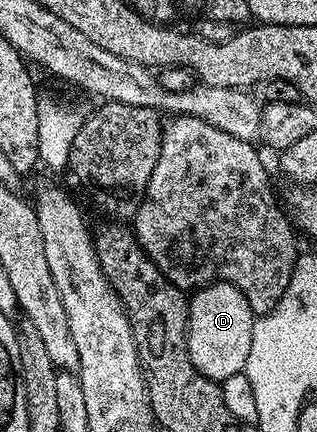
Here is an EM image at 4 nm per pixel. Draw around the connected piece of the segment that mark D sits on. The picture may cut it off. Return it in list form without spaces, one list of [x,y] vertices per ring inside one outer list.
[[[216,281],[193,290],[188,301],[186,319],[186,346],[190,361],[210,381],[227,381],[232,375],[243,372],[248,363],[248,351],[252,351],[252,327],[256,314],[248,303],[244,291],[240,291],[232,283]]]

